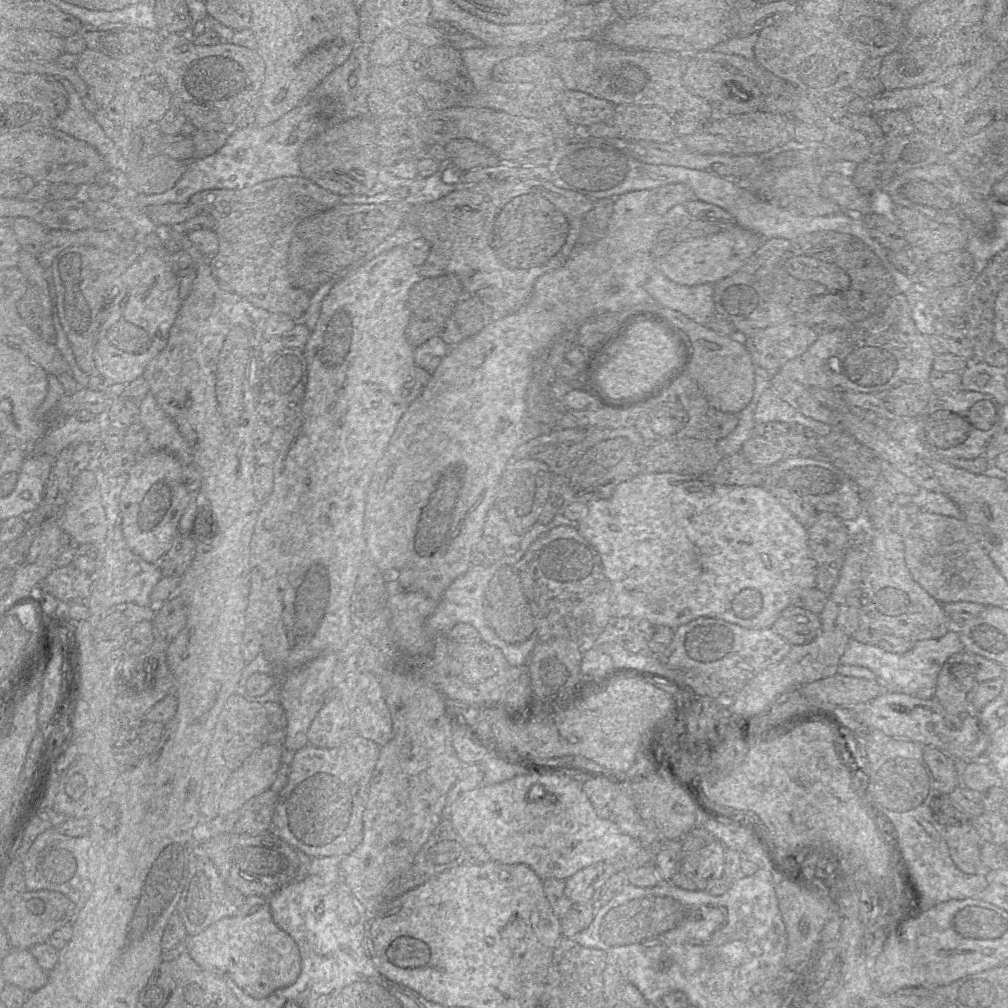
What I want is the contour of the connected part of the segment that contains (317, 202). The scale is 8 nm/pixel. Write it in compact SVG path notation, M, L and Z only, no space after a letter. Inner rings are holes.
M282 177L266 180L241 189L209 189L191 196L189 202L201 212L210 214L214 221L219 248L211 257L214 277L222 289L237 293L257 307L271 313L294 312L308 317L312 312L312 295L297 286L288 271L288 256L297 227L306 219L341 204L342 196L333 193L306 177Z

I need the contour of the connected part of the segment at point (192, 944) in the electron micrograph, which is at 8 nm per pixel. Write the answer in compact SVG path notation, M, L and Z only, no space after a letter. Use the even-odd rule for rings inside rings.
M251 893L235 915L219 919L201 932L189 935L187 950L203 968L229 976L248 994L264 998L296 981L301 956L293 937L280 925L270 896Z

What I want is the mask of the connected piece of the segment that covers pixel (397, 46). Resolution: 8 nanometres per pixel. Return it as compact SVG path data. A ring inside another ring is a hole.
M400 30L386 31L371 43L371 65L392 66L402 61L412 42Z

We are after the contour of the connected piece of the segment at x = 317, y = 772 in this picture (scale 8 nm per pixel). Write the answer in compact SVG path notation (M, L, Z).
M360 734L334 748L307 744L290 763L288 783L279 792L268 832L302 850L309 857L351 853L363 838L362 817L370 781L385 743Z

